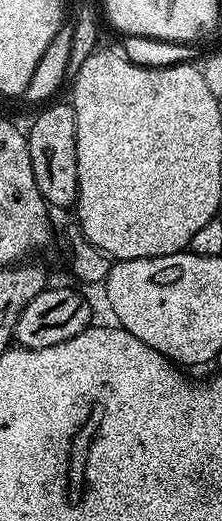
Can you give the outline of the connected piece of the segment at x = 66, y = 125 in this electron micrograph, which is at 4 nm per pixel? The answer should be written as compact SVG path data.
M48 103L26 129L30 167L34 167L34 179L38 191L49 206L71 210L78 195L78 147L76 146L76 116L71 104Z

